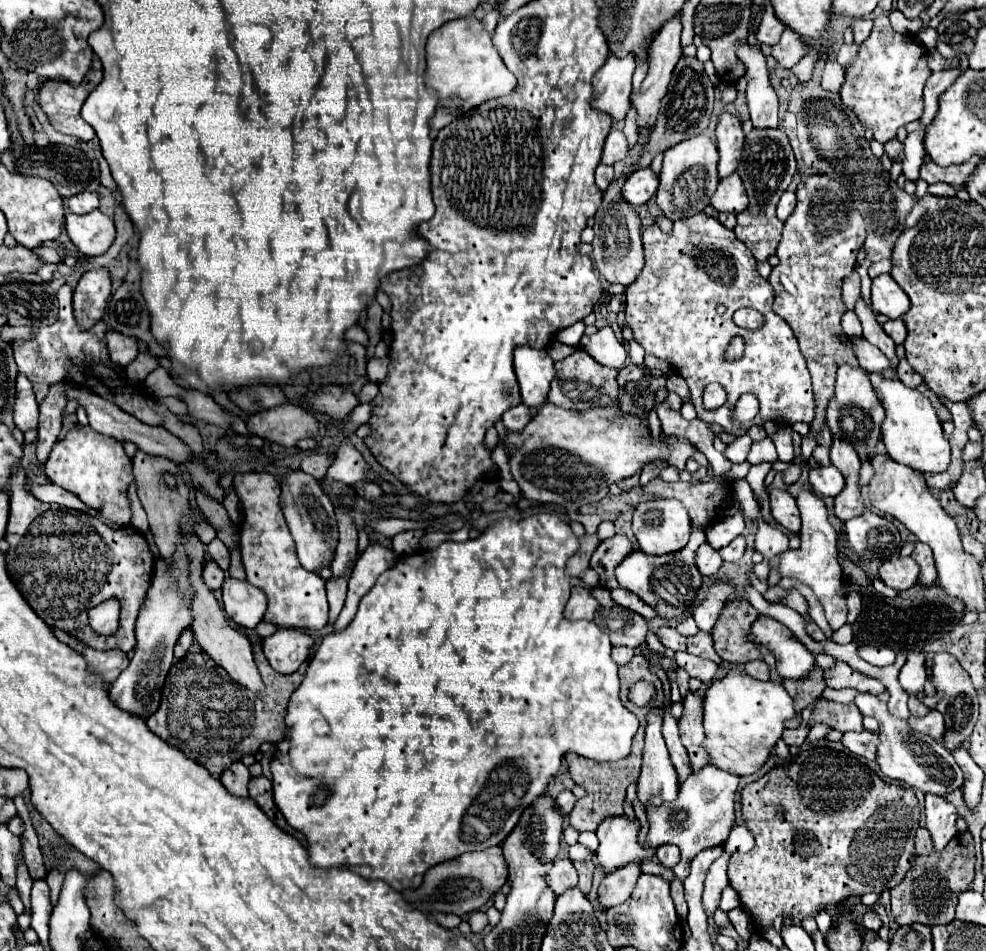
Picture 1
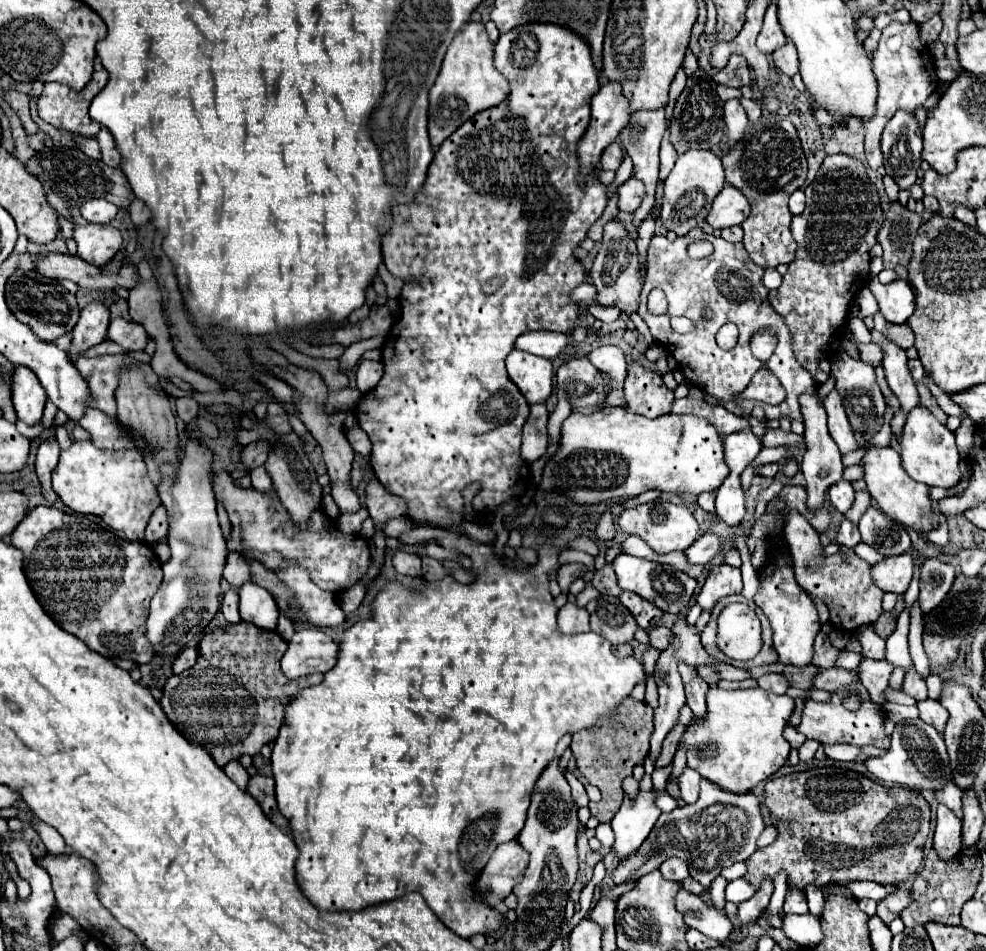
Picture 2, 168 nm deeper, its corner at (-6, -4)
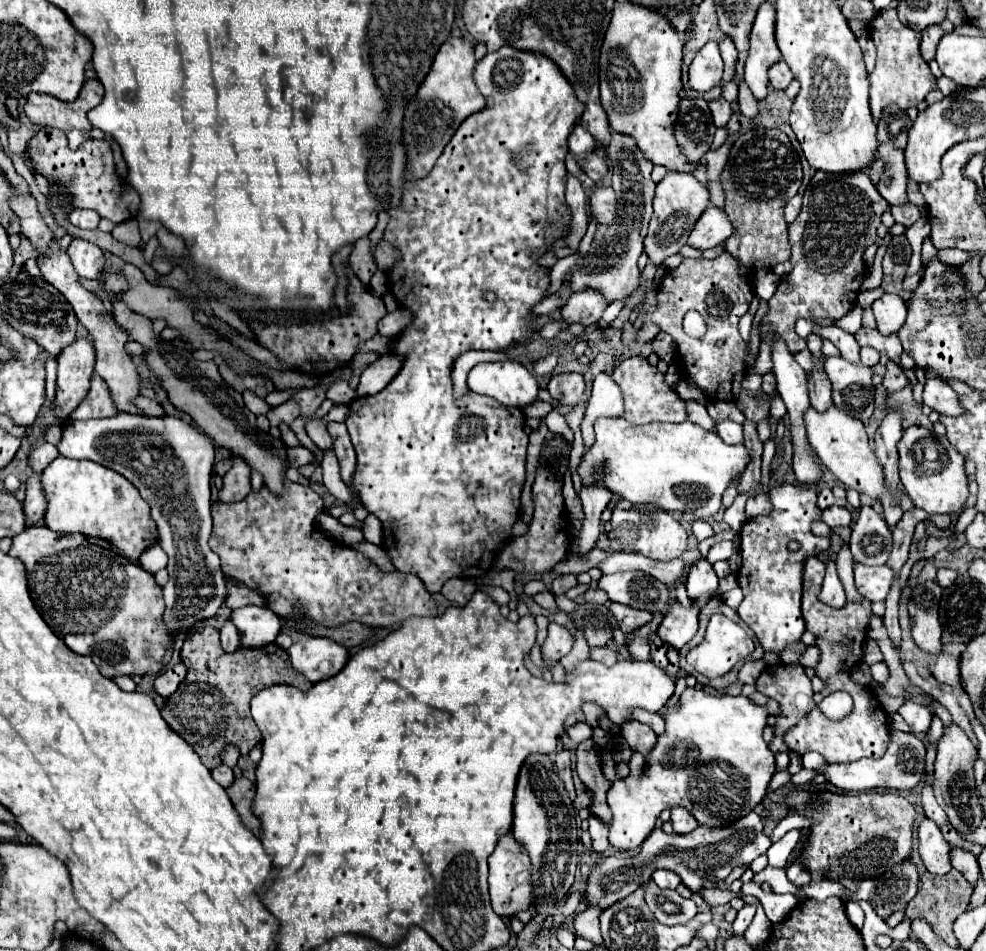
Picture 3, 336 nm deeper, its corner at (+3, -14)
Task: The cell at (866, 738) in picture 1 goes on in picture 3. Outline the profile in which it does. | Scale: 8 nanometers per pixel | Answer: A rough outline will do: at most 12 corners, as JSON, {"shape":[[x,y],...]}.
{"shape":[[804,753],[806,769],[824,769],[828,761],[820,753]]}

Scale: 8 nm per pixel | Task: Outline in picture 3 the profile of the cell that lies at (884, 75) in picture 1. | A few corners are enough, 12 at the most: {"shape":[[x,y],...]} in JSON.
{"shape":[[884,9],[868,25],[878,49],[870,109],[916,107],[936,77],[920,33]]}

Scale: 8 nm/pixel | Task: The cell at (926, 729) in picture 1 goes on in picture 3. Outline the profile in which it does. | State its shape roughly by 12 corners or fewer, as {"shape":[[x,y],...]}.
{"shape":[[906,701],[898,713],[916,735],[932,723],[932,711]]}

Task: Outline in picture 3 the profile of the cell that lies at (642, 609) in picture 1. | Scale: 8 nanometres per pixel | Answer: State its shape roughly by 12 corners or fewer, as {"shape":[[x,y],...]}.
{"shape":[[612,603],[622,633],[632,633],[652,621],[650,611]]}

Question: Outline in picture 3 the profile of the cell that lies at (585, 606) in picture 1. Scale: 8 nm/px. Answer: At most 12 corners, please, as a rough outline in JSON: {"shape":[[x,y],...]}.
{"shape":[[552,621],[542,645],[544,661],[558,661],[574,643],[566,627]]}

